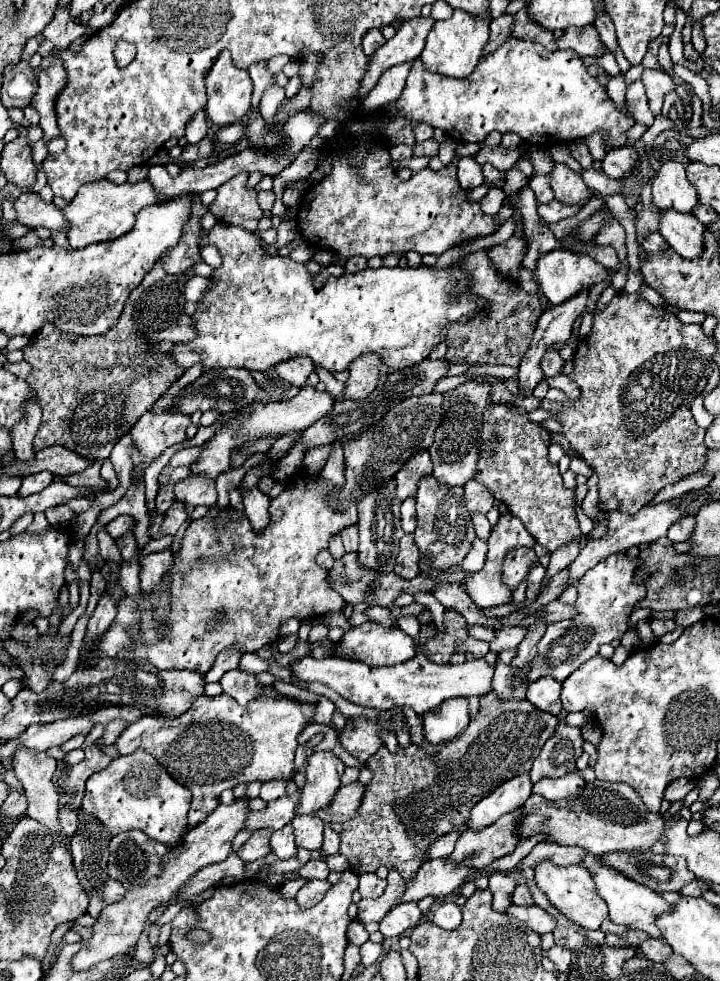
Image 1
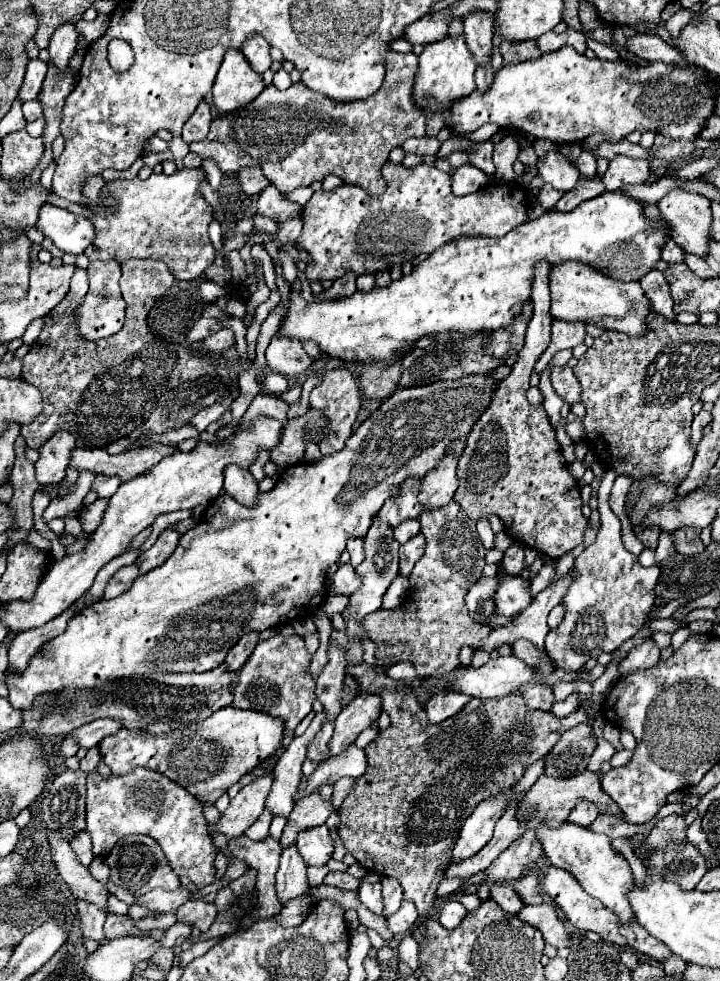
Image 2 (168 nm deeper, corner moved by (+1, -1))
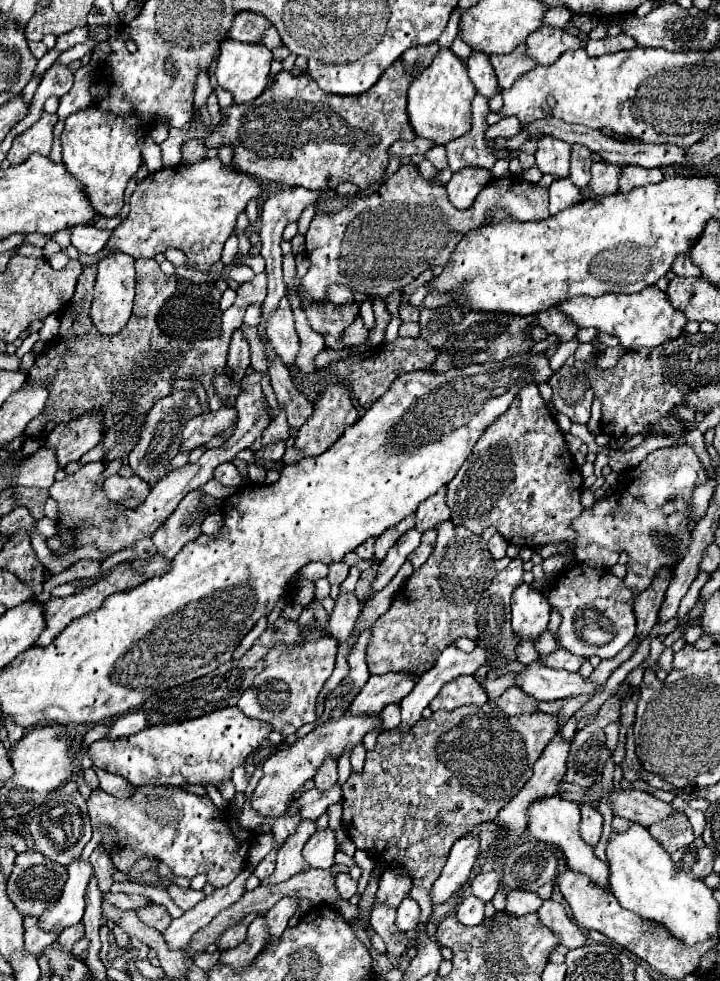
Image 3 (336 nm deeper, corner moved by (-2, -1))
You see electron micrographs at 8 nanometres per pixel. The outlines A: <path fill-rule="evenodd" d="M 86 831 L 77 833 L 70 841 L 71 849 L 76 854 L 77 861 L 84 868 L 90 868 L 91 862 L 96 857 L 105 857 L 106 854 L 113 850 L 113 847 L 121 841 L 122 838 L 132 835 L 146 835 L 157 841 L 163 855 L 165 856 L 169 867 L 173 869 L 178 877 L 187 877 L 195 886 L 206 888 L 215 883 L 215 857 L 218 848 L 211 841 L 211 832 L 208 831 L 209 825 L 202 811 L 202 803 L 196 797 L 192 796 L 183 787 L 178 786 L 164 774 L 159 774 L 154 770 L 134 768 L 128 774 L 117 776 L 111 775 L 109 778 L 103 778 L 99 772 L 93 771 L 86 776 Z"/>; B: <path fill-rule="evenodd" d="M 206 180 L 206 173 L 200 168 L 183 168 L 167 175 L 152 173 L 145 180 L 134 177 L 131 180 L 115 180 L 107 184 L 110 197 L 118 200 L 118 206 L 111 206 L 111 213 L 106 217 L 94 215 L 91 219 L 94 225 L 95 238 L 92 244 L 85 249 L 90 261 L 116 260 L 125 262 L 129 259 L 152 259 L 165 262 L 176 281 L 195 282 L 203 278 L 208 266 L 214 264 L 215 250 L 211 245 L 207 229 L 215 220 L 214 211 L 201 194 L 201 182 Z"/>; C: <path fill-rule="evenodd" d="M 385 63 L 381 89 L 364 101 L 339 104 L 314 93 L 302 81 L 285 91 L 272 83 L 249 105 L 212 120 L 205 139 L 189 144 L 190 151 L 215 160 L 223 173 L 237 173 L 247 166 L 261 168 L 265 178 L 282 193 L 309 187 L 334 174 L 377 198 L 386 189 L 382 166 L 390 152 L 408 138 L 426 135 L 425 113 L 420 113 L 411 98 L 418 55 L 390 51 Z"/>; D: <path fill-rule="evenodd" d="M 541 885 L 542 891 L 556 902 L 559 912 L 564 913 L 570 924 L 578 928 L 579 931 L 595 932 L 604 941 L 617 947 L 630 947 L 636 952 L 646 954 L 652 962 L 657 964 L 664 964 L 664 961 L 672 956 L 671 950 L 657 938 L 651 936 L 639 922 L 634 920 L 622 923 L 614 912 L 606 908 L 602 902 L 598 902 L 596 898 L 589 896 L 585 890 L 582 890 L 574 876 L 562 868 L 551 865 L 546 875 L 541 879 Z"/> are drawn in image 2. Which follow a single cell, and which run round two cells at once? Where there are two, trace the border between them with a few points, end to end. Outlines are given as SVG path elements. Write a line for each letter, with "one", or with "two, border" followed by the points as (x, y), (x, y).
A: two, border (86, 830), (90, 837), (90, 850), (95, 857)
B: one
C: one
D: one

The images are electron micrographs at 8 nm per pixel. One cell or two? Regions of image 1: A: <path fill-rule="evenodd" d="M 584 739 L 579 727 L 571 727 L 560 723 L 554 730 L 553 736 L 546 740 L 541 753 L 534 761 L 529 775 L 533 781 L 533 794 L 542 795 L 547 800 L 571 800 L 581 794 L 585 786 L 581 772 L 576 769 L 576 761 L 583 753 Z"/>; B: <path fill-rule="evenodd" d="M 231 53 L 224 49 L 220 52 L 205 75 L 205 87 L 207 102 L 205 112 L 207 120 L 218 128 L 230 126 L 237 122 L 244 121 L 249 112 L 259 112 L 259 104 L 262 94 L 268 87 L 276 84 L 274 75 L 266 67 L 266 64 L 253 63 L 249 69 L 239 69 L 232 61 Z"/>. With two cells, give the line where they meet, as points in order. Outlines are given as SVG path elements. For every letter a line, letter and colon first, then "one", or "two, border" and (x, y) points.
A: two, border (575, 770), (567, 772), (562, 776), (544, 776), (533, 783)
B: two, border (247, 69), (252, 82), (250, 110)

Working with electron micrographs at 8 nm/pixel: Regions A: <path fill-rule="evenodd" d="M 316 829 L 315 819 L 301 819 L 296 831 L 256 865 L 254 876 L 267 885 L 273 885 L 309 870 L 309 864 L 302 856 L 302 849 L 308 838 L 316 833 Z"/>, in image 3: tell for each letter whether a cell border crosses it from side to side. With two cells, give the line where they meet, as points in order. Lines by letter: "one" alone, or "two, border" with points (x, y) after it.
A: two, border (277, 849), (275, 866), (266, 881)

